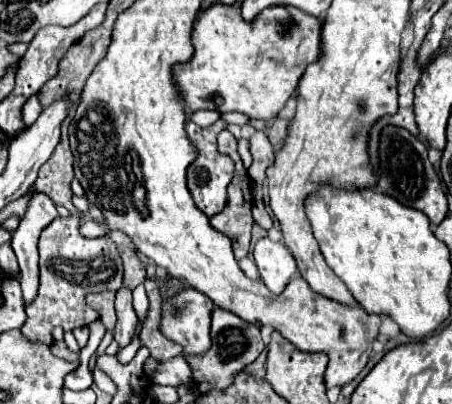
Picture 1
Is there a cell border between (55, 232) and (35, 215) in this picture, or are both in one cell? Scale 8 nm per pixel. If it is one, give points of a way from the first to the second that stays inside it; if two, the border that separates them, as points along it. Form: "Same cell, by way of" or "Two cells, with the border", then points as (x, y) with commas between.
Two cells, with the border (25, 306), (30, 305), (36, 299), (39, 289), (39, 251), (37, 250), (37, 240), (40, 233), (59, 216)

